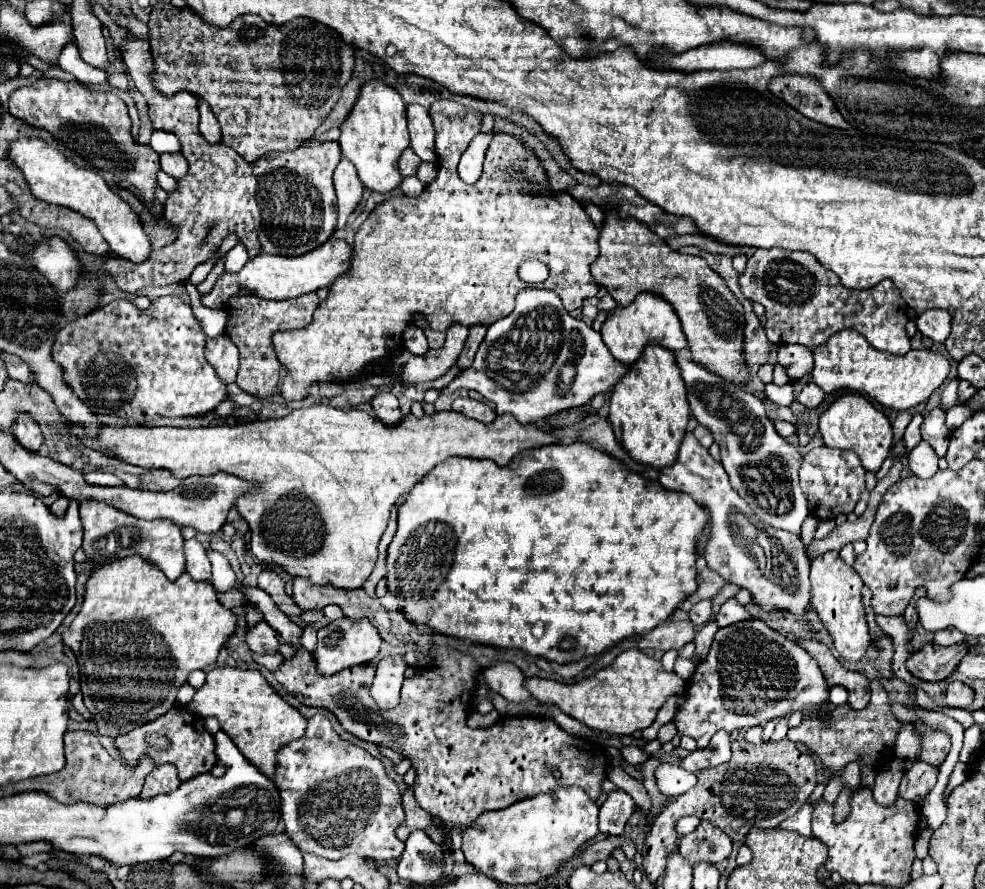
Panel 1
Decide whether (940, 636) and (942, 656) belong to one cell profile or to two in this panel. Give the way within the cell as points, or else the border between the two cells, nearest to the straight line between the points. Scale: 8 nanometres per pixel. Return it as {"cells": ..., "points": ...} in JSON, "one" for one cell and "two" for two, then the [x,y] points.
{"cells":"two","points":[[934,642],[942,646],[953,646],[957,643],[968,641]]}

